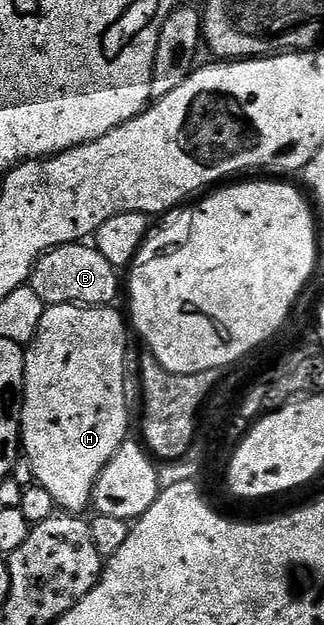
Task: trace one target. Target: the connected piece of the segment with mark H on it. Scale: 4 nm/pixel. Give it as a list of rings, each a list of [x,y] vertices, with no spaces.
[[[59,303],[46,306],[43,321],[39,321],[39,333],[35,333],[32,343],[28,344],[25,353],[25,397],[21,401],[21,446],[24,458],[31,461],[33,478],[36,486],[48,491],[56,506],[65,513],[81,513],[93,502],[93,487],[97,484],[99,473],[115,457],[117,450],[130,438],[129,435],[129,395],[125,392],[125,350],[129,347],[129,339],[125,336],[127,319],[117,312],[113,305],[103,307],[83,307],[76,303]]]

